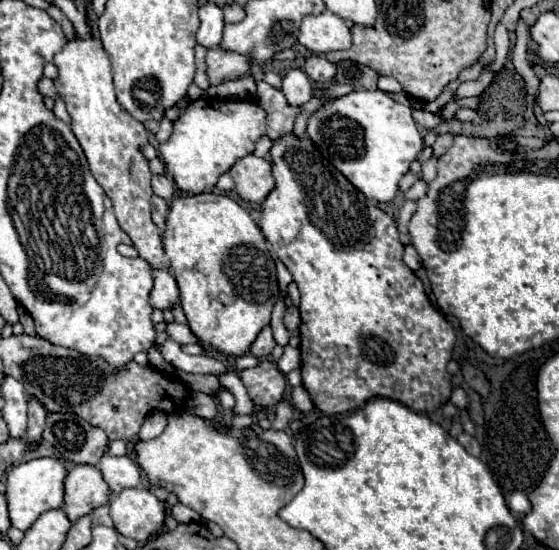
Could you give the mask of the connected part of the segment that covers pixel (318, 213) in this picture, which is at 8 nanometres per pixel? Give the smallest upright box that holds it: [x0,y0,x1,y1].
[260,133,454,415]

